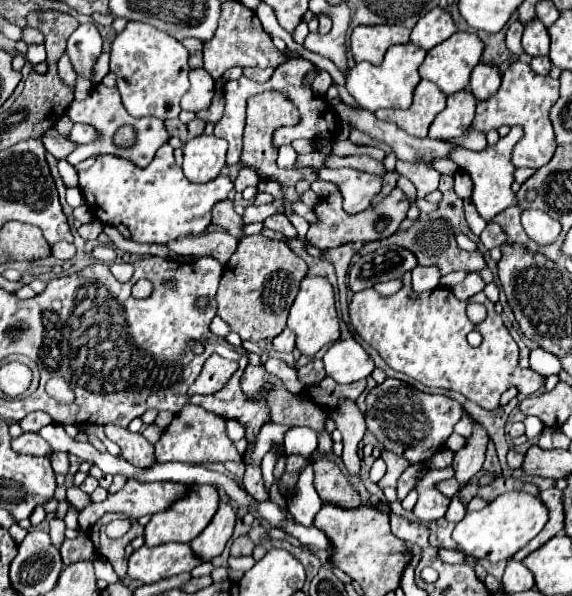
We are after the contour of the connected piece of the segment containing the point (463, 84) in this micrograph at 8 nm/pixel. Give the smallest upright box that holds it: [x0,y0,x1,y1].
[419,32,483,94]

